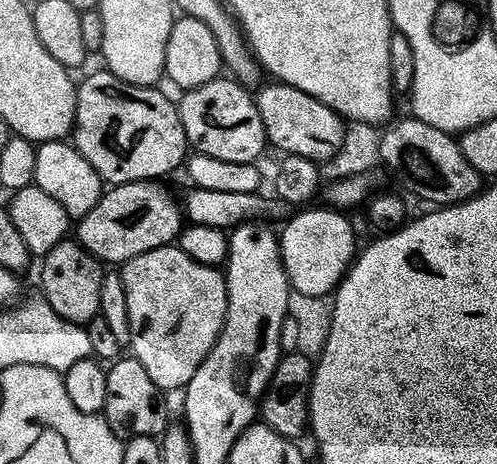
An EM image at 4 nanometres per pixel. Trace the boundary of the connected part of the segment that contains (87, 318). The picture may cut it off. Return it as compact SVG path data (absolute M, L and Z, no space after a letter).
M66 237L58 245L54 245L54 249L50 249L50 253L46 253L40 260L40 287L44 290L42 299L54 309L54 313L58 317L62 317L65 321L85 325L91 321L96 315L101 314L100 310L100 290L104 284L104 276L106 267L96 256L91 255L82 244L75 238Z

